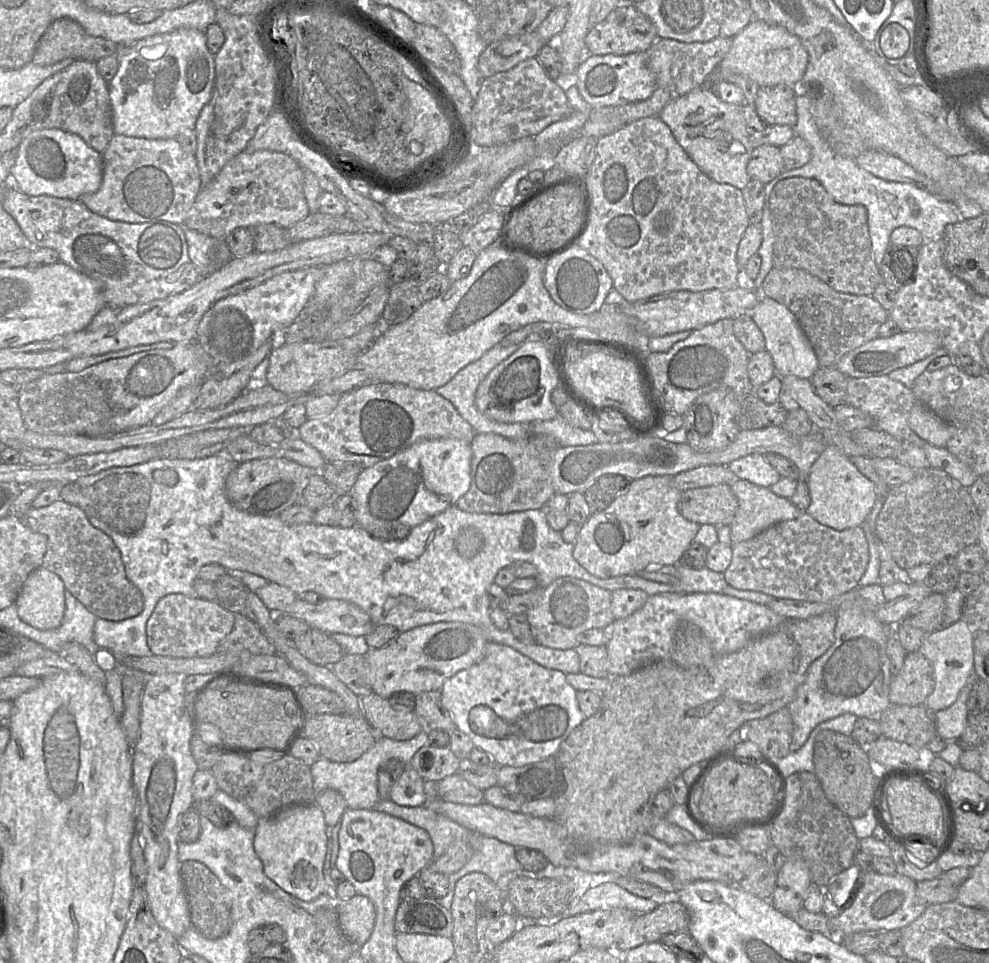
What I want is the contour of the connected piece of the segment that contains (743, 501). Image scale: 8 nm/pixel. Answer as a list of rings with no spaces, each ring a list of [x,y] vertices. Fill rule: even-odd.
[[[738,479],[729,486],[738,501],[736,514],[729,525],[731,545],[751,539],[776,523],[796,519],[806,513],[793,505],[789,499],[774,494],[768,487],[758,486],[743,479]]]

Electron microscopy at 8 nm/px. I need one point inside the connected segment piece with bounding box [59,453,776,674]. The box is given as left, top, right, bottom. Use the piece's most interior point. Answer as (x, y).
(168, 517)

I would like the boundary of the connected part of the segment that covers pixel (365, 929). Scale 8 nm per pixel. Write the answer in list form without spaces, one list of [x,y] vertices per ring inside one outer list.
[[[357,894],[336,901],[336,910],[343,933],[358,947],[363,945],[375,927],[376,911],[373,902]]]

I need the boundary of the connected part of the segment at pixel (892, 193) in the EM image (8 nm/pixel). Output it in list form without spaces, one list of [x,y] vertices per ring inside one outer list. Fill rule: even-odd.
[[[797,91],[795,101],[797,123],[794,130],[796,136],[803,138],[809,144],[812,156],[804,166],[784,170],[771,182],[767,183],[765,185],[767,194],[772,193],[774,186],[784,179],[792,177],[813,178],[822,184],[835,202],[843,205],[861,205],[865,207],[872,252],[879,273],[884,255],[890,245],[890,235],[894,229],[901,226],[914,228],[921,233],[925,243],[941,239],[944,237],[945,227],[948,224],[963,220],[949,201],[909,183],[878,178],[859,167],[855,159],[839,155],[821,133],[810,96]]]

